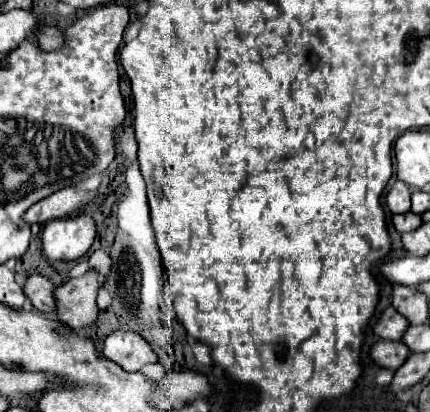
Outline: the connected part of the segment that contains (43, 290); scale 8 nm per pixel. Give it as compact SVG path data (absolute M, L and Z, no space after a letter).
M38 274L30 276L24 286L24 292L32 300L32 306L42 312L56 312L54 290L56 290L56 286L48 278L38 276Z

